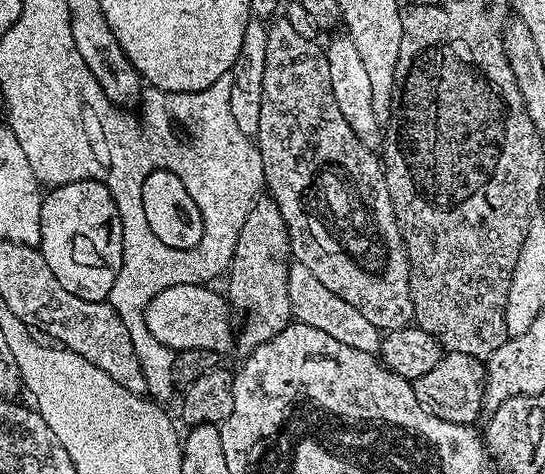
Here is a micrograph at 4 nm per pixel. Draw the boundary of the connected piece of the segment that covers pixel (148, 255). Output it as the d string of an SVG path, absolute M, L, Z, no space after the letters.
M232 73L223 75L215 84L203 88L194 94L167 94L163 95L161 108L165 106L169 110L169 128L173 130L173 146L171 150L181 154L181 174L179 180L183 182L187 192L191 192L191 197L195 199L195 204L199 206L199 212L203 218L203 236L195 248L180 250L179 248L167 248L155 232L151 232L151 224L147 224L147 218L143 216L141 202L133 202L135 206L131 208L131 200L115 200L115 208L119 208L119 216L129 216L131 228L123 232L123 264L119 268L119 276L115 276L115 284L111 288L107 299L109 305L119 312L119 320L131 332L131 344L135 346L135 356L139 356L139 368L143 368L145 377L145 389L148 397L158 404L166 404L173 398L175 387L173 385L173 369L175 368L175 352L170 346L159 344L155 336L145 323L145 305L152 298L159 296L163 288L171 288L175 284L202 284L212 283L212 278L217 278L226 273L233 265L233 253L235 244L241 235L241 229L245 223L245 218L251 212L251 202L249 206L249 150L251 154L250 135L244 134L235 124L235 119L231 117L231 84L233 83Z

